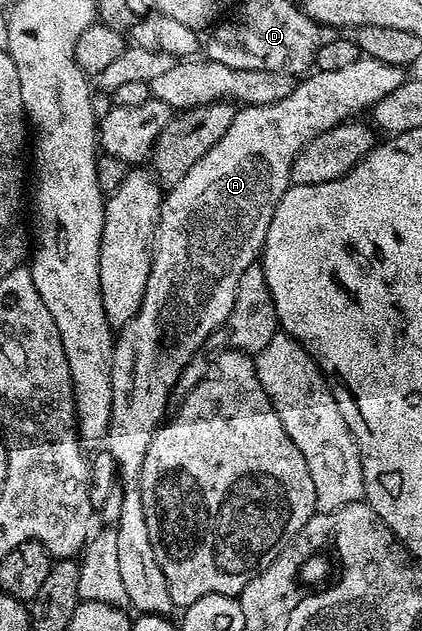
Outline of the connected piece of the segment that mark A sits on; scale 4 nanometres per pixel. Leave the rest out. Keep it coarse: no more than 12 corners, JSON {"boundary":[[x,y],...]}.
{"boundary":[[364,57],[235,114],[166,190],[105,438],[136,614],[173,609],[139,476],[183,368],[317,135],[397,91]]}

